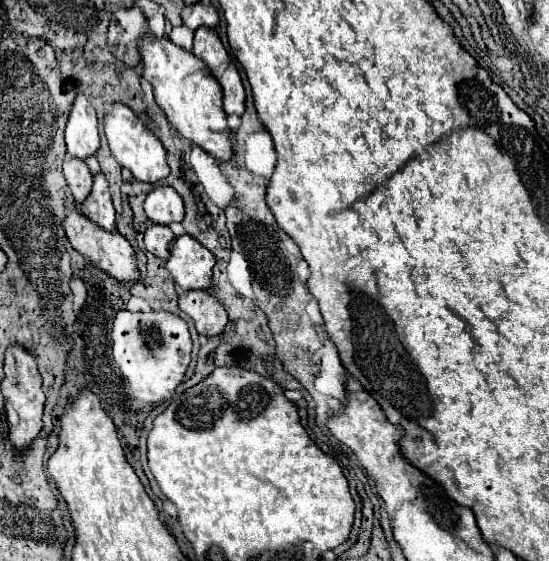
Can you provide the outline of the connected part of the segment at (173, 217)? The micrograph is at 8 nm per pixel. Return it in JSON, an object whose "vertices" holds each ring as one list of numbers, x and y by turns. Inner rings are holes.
{"vertices":[[170,186,154,188,144,202,144,210,156,224,172,224,184,220,184,202]]}

